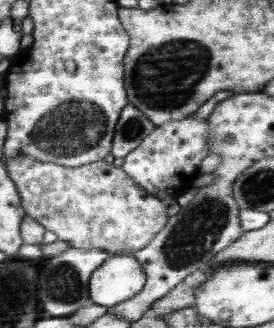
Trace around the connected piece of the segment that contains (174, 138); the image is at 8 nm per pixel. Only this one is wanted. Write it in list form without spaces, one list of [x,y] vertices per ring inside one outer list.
[[[186,116],[182,120],[169,121],[155,127],[131,152],[123,157],[121,168],[136,185],[143,186],[149,194],[155,195],[161,202],[176,200],[192,185],[198,174],[200,161],[209,154],[207,147],[209,125],[205,120]]]

